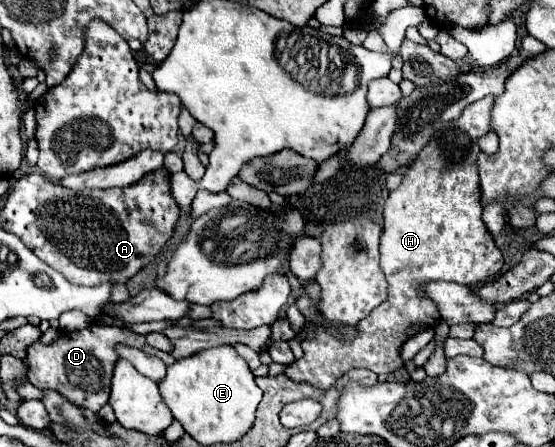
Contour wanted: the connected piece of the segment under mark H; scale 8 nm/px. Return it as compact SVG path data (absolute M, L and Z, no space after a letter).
M493 95L479 99L477 103L469 105L459 119L449 121L443 129L435 131L429 139L429 143L423 147L423 151L417 155L413 165L407 169L401 185L389 193L385 201L385 225L383 225L383 237L381 237L381 269L388 283L388 298L385 303L375 307L365 319L361 319L355 329L357 337L353 339L337 339L333 337L327 327L347 327L343 323L331 323L323 317L323 327L315 323L305 323L301 333L305 329L315 331L315 337L303 339L303 357L288 365L284 374L295 383L309 383L319 389L329 389L343 373L355 367L365 367L375 373L393 373L395 369L403 367L401 359L401 347L403 343L417 335L419 331L433 329L441 315L437 305L421 291L423 285L429 281L453 281L453 283L465 283L465 285L477 285L481 281L491 281L495 275L499 275L503 267L503 255L497 249L491 233L481 221L481 195L479 195L479 175L477 175L477 155L479 145L477 139L485 135L489 127L489 115L493 107Z

